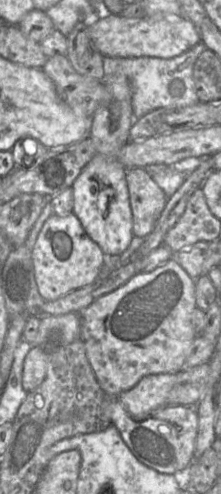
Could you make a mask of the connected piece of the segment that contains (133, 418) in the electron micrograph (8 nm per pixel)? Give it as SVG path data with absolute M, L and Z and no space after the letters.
M109 397L109 417L132 454L144 465L175 475L193 462L199 422L196 407L166 405L144 415L132 415L118 397Z

